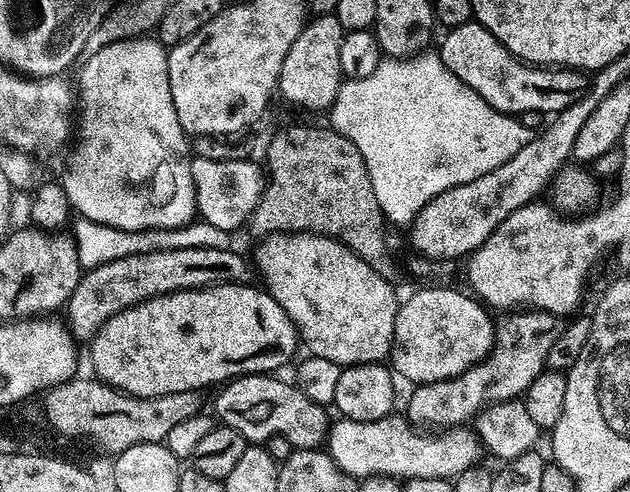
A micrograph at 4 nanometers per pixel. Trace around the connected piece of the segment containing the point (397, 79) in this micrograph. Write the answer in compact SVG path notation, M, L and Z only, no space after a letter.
M424 52L413 58L384 57L383 61L379 63L377 72L373 72L373 76L365 76L365 80L346 79L337 94L337 100L331 106L329 117L331 117L330 129L336 130L341 136L345 136L349 140L353 140L353 144L357 144L357 152L361 152L361 156L365 160L369 180L373 180L373 192L377 192L377 202L381 212L392 227L410 227L419 213L433 199L441 196L443 192L449 192L453 188L469 184L469 180L477 180L477 176L485 176L485 172L493 172L493 168L501 168L501 164L505 164L505 160L513 160L513 156L517 156L517 152L521 152L521 148L525 148L525 144L533 137L532 131L526 130L519 123L518 117L493 109L488 102L481 100L481 96L477 96L477 92L473 92L473 88L469 88L469 84L457 80L457 76L453 76L453 72L449 72L449 68L445 68L445 64L435 52Z

